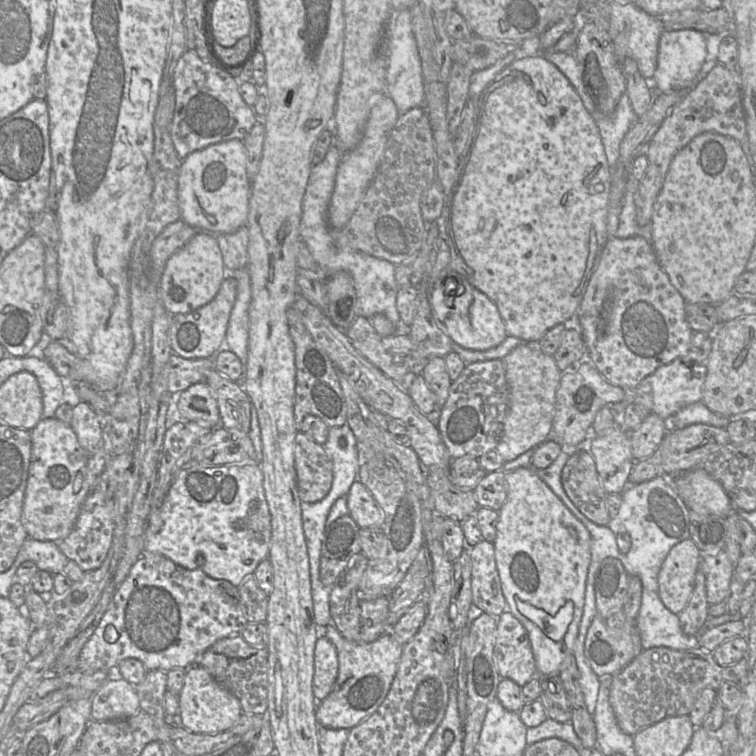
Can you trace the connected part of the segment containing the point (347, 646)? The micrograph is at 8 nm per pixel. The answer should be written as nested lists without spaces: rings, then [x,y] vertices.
[[[332,623],[322,628],[320,635],[327,637],[335,646],[338,653],[339,668],[336,681],[329,695],[322,701],[318,701],[318,704],[316,702],[315,717],[317,723],[324,727],[351,729],[374,713],[385,699],[397,672],[404,644],[399,643],[391,633],[386,633],[371,643],[349,641]]]

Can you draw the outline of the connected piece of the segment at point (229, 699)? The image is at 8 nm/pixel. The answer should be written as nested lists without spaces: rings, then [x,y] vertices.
[[[199,665],[186,670],[178,698],[182,726],[193,733],[208,734],[230,730],[243,713],[239,700]]]

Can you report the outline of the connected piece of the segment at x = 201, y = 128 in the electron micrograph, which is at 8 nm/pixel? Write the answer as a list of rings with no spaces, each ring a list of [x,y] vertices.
[[[186,49],[174,67],[173,83],[175,108],[170,136],[181,160],[212,144],[232,139],[243,141],[259,119],[241,97],[240,82],[234,74],[203,61],[190,50]]]

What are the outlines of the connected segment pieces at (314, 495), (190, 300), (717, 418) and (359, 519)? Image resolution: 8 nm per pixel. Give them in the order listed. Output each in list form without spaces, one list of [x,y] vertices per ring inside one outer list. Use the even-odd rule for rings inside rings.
[[[298,431],[294,458],[301,502],[322,500],[329,493],[333,482],[333,463],[324,447]]]
[[[197,232],[166,262],[159,281],[160,301],[171,315],[191,313],[214,299],[226,275],[216,237]]]
[[[700,401],[682,408],[664,421],[666,423],[666,432],[669,432],[692,424],[707,424],[726,429],[729,419],[712,412]]]
[[[358,479],[347,494],[349,515],[360,528],[381,530],[384,514],[369,490]]]

